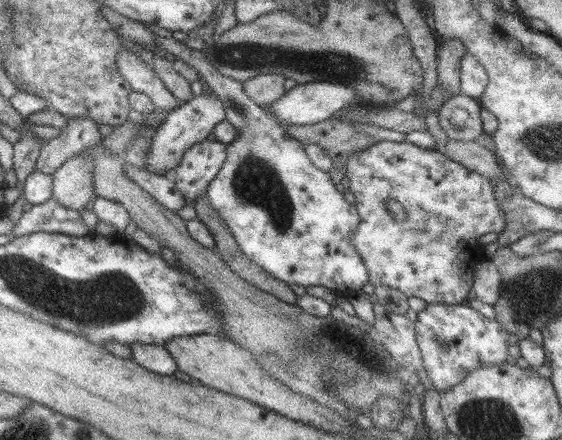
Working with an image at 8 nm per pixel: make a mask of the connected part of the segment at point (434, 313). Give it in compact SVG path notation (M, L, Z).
M466 302L458 305L428 303L422 311L416 312L413 328L425 373L438 392L450 390L450 388L462 382L464 377L470 371L476 370L476 368L503 364L507 359L510 359L507 347L511 343L511 336L495 319L488 319L482 316L478 311L470 308Z

